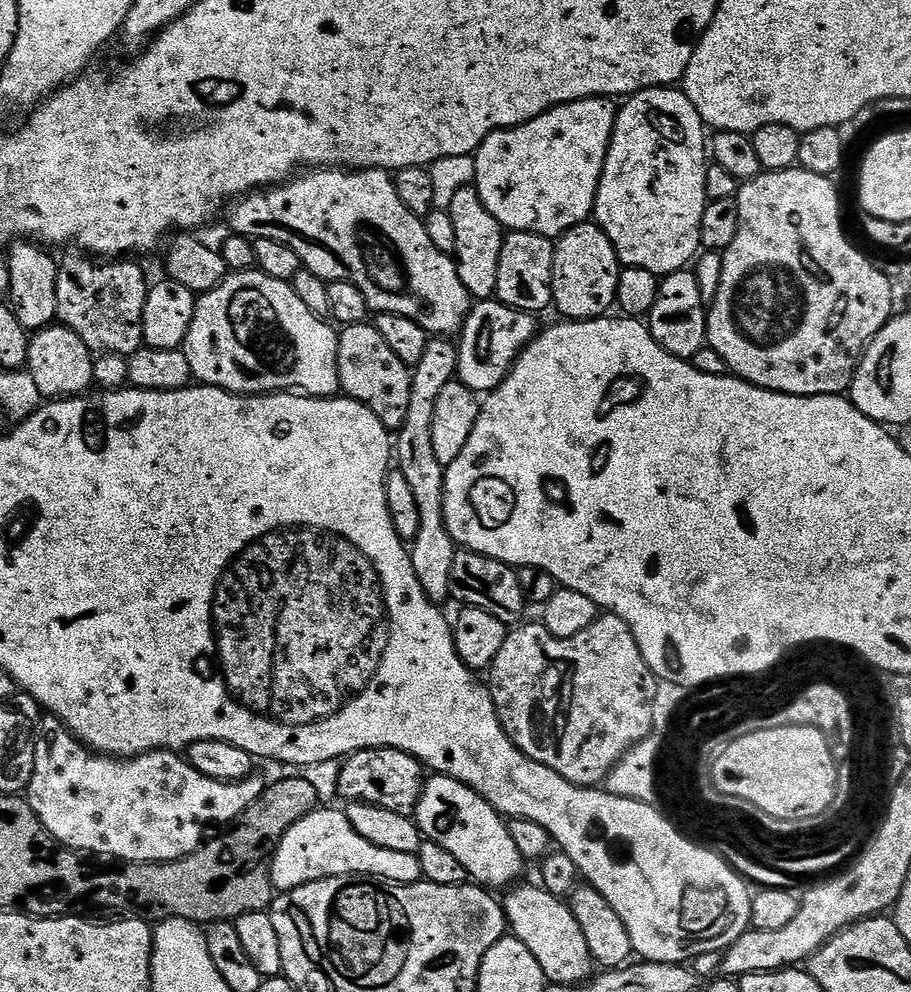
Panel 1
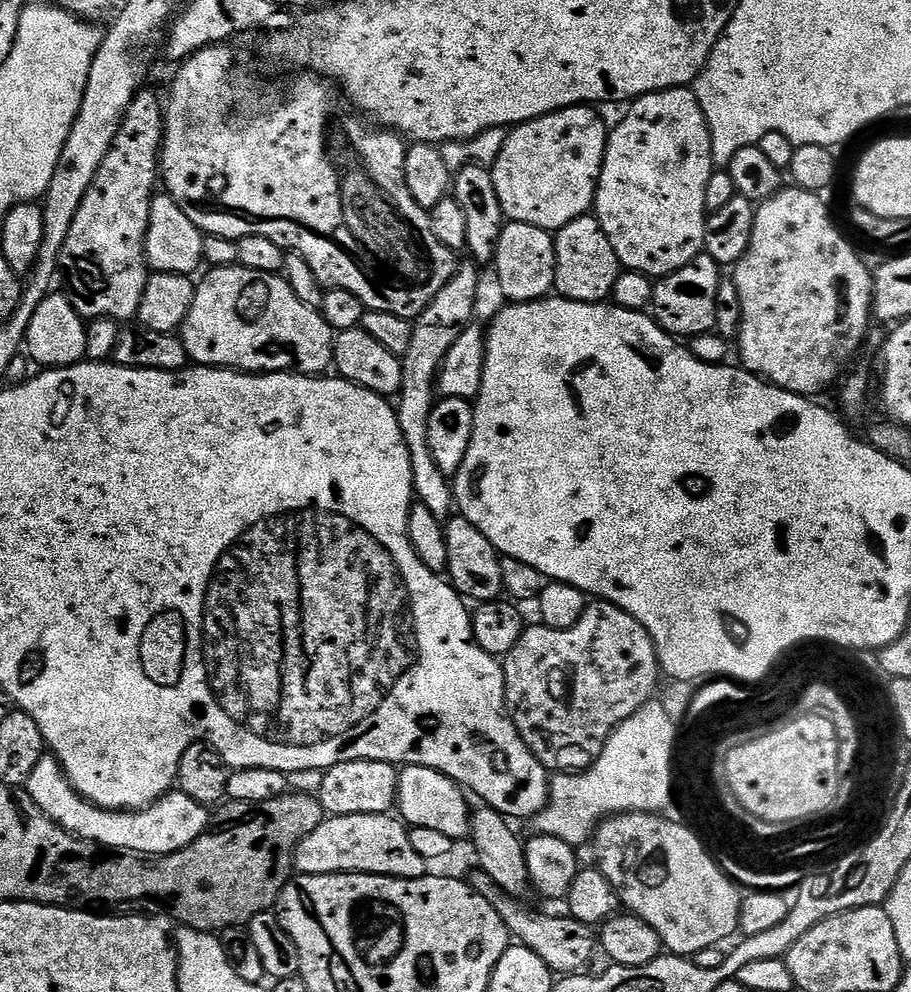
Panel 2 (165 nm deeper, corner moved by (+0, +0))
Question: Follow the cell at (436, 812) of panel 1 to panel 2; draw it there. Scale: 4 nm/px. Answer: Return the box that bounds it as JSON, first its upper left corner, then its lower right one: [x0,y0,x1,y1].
[396,764,472,842]

